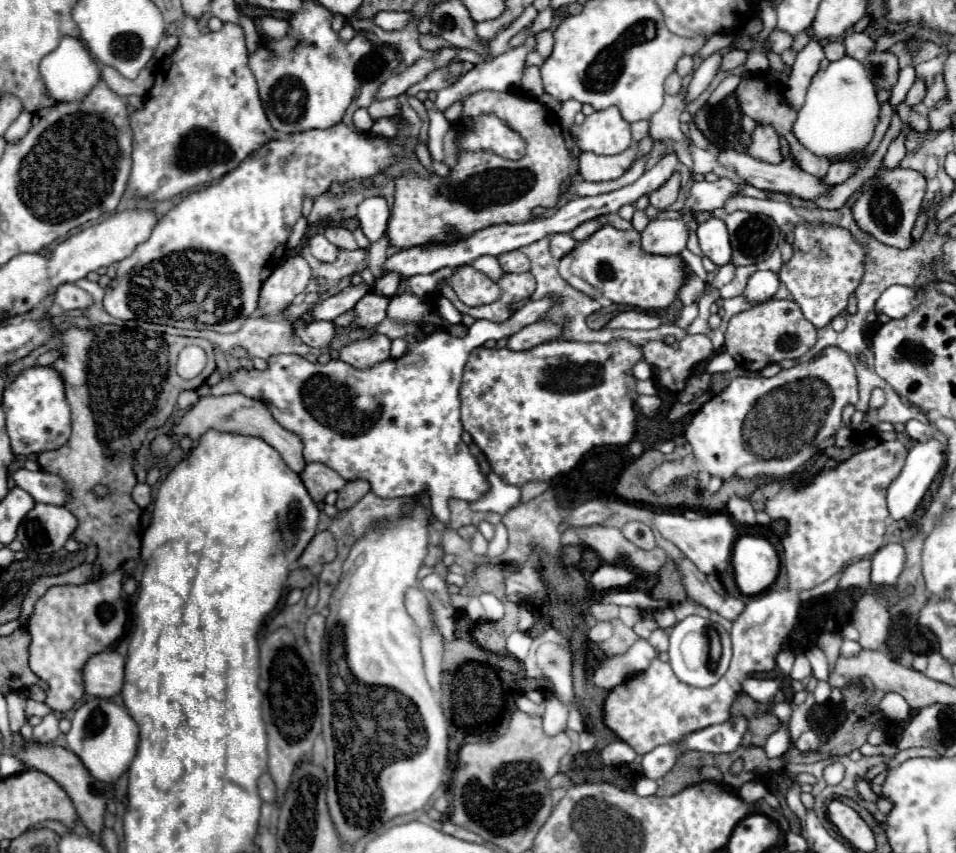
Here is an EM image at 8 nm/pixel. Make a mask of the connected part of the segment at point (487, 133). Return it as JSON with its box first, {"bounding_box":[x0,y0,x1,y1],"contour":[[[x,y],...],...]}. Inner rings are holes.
{"bounding_box":[461,115,525,159],"contour":[[[495,115],[479,117],[463,137],[461,147],[467,151],[489,149],[505,159],[519,159],[525,155],[523,139]]]}

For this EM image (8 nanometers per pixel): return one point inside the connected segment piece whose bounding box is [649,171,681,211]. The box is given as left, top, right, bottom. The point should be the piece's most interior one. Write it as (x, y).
(666, 194)

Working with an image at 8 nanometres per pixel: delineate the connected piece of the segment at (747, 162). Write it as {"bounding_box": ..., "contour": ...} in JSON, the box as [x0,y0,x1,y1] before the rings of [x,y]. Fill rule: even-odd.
{"bounding_box":[717,149,831,199],"contour":[[[723,149],[723,151],[719,151],[717,161],[719,161],[723,167],[731,169],[733,173],[737,173],[743,181],[747,181],[749,185],[759,187],[759,189],[771,189],[771,191],[781,191],[781,193],[795,193],[795,195],[801,197],[801,199],[815,199],[815,197],[819,197],[821,193],[825,193],[825,191],[831,189],[831,187],[823,185],[817,177],[813,177],[813,175],[805,173],[803,169],[799,169],[799,165],[797,165],[797,161],[791,157],[791,153],[789,153],[789,157],[787,157],[785,161],[781,161],[779,165],[769,165],[769,163],[763,163],[763,161],[753,159],[753,157],[747,155],[747,153],[739,153],[739,151],[735,151],[735,149]]]}

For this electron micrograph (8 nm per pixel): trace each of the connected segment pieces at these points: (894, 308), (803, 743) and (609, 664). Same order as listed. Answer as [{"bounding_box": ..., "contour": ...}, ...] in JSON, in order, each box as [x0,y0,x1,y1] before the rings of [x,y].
[{"bounding_box":[875,285,915,319],"contour":[[[891,285],[875,301],[875,313],[883,313],[891,319],[905,317],[913,309],[913,305],[911,305],[913,297],[915,297],[913,289],[903,287],[903,285]]]},{"bounding_box":[795,729,821,753],"contour":[[[813,729],[805,731],[803,735],[795,741],[795,747],[797,747],[799,751],[803,751],[803,753],[807,753],[807,751],[817,751],[819,745],[821,745],[821,741],[819,741],[819,736]]]},{"bounding_box":[593,639,659,691],"contour":[[[639,639],[627,653],[605,659],[597,667],[597,671],[593,675],[593,683],[597,687],[603,687],[603,689],[609,691],[615,685],[621,685],[627,675],[633,675],[633,673],[639,673],[639,671],[647,669],[647,665],[651,665],[651,661],[657,655],[659,653],[655,651],[655,647],[651,647],[649,641]]]}]

